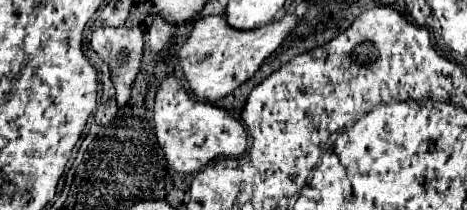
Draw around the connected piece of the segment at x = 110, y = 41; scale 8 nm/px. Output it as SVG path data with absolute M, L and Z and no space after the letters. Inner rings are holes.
M139 26L97 28L91 38L91 48L111 70L111 80L117 90L117 106L127 106L131 88L141 70L143 32Z

